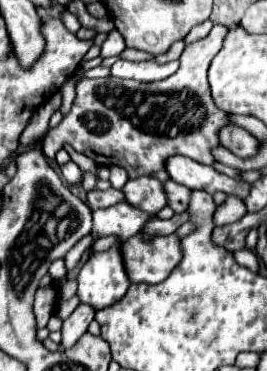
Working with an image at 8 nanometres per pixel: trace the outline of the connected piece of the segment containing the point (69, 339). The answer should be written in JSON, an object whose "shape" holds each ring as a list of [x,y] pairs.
{"shape":[[[78,305],[74,309],[74,313],[64,321],[62,331],[60,331],[62,333],[62,343],[60,343],[62,349],[70,349],[88,331],[88,325],[94,319],[94,313],[96,311],[92,311],[90,305]]]}

